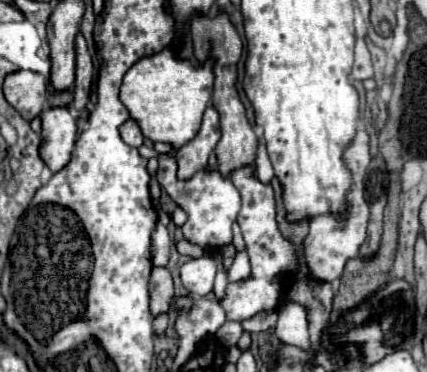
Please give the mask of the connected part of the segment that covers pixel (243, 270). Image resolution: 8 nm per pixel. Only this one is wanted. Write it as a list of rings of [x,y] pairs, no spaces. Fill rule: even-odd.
[[[240,251],[228,271],[228,281],[242,281],[242,279],[248,279],[250,277],[250,259],[248,259],[248,253],[246,251]]]

